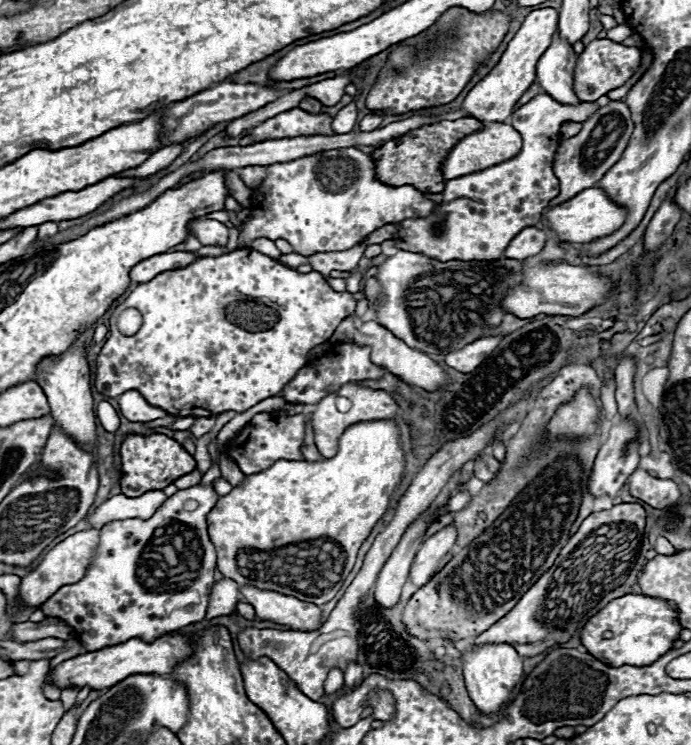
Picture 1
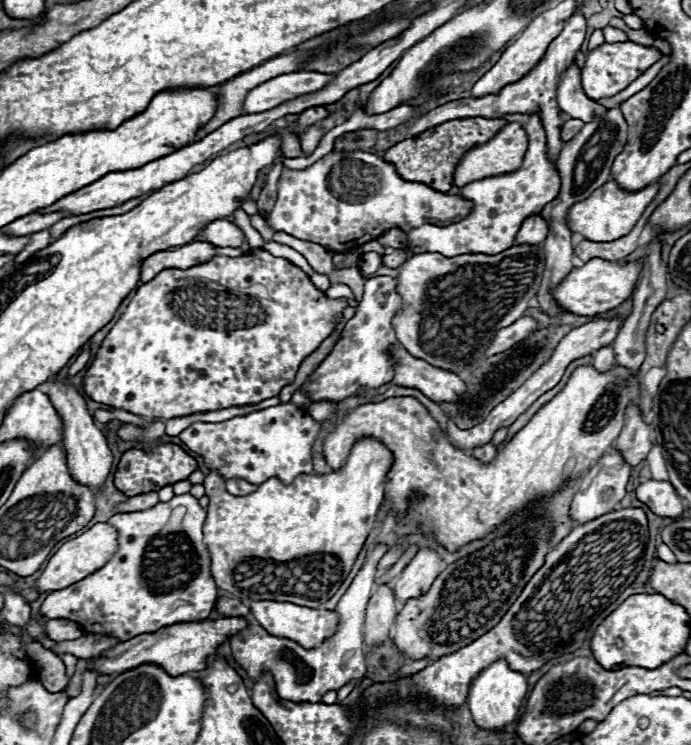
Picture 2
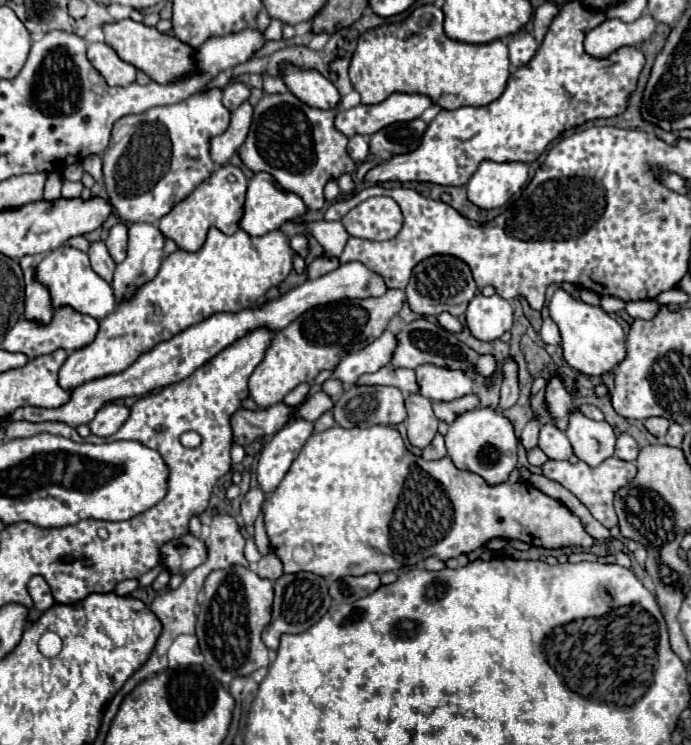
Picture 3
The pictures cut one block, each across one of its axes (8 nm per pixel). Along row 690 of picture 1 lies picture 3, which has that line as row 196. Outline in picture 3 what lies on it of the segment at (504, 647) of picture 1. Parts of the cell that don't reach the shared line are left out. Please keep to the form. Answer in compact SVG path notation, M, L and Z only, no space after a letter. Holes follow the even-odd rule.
M484 160L468 180L468 200L478 208L498 208L506 204L514 192L522 190L528 180L526 162L492 162Z

